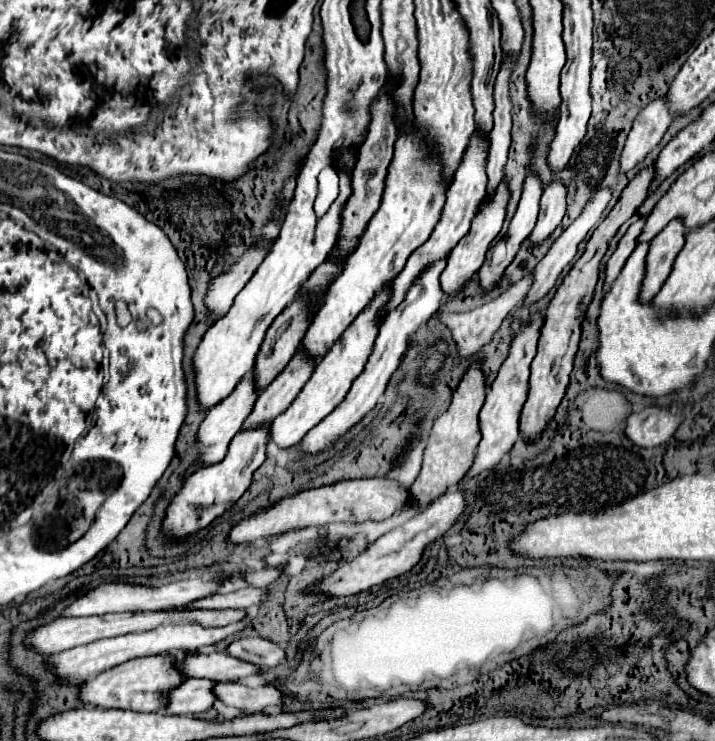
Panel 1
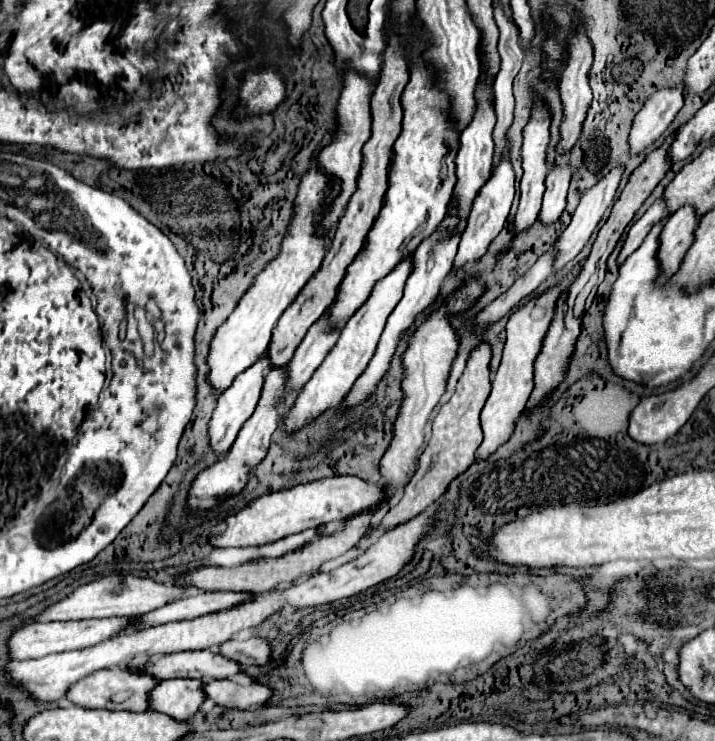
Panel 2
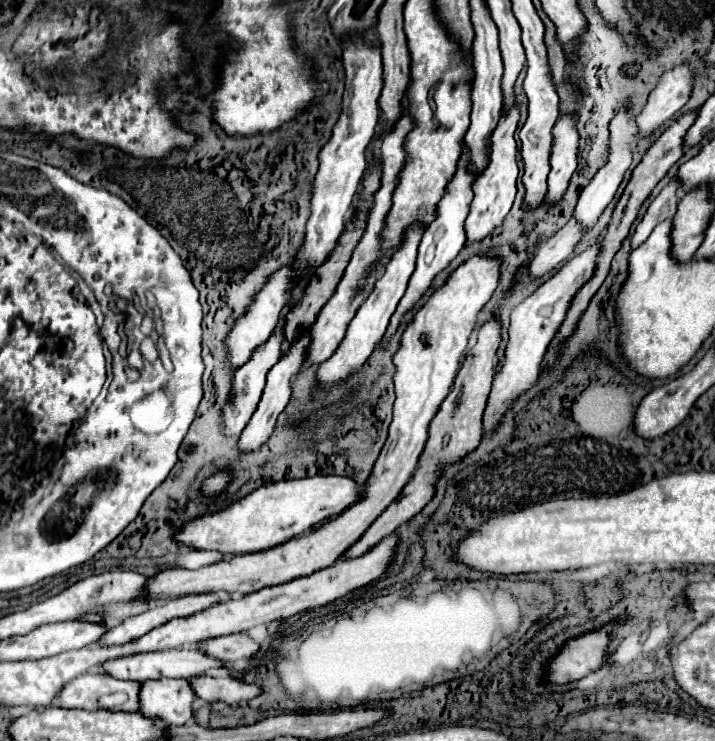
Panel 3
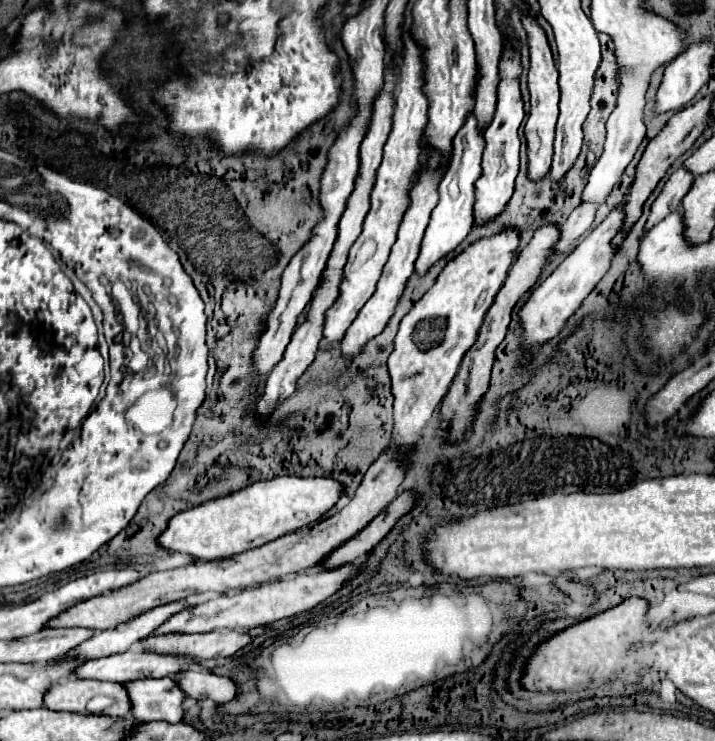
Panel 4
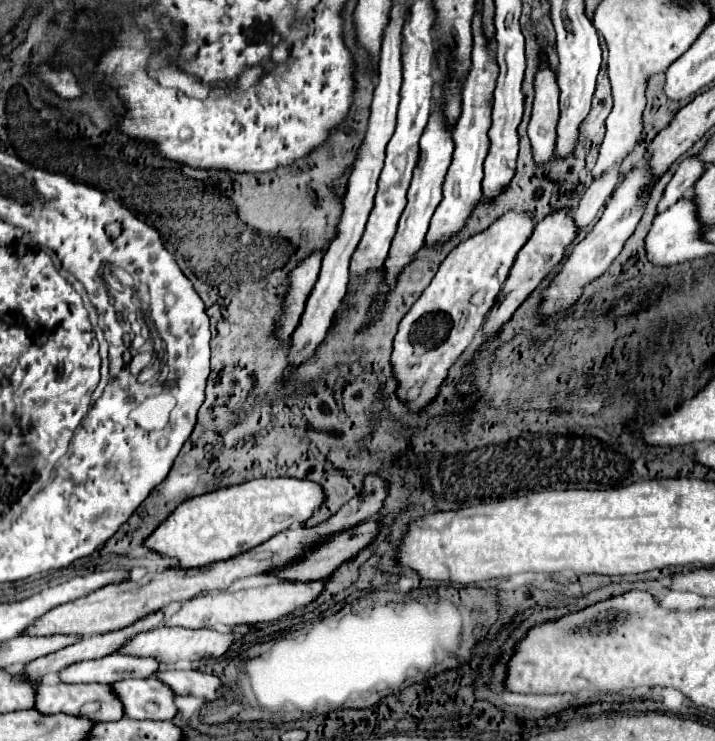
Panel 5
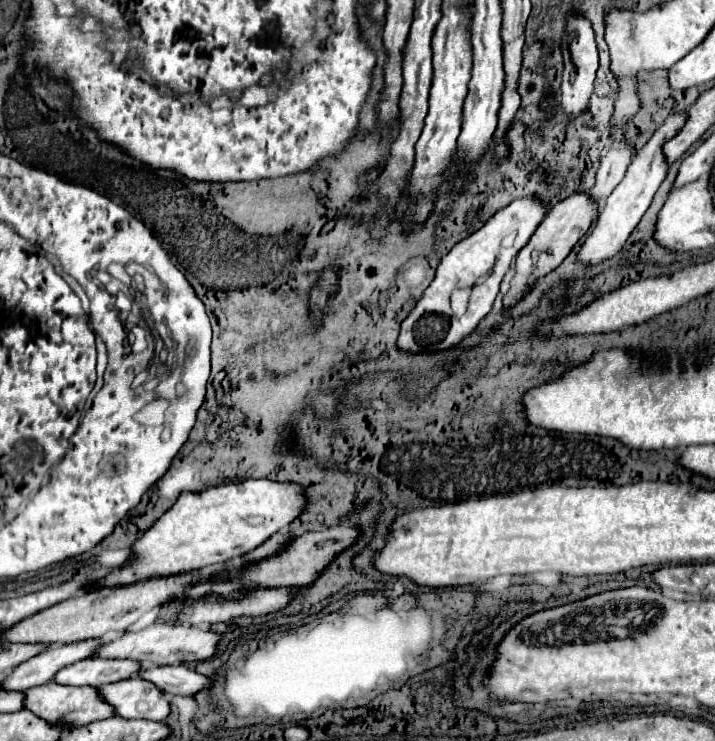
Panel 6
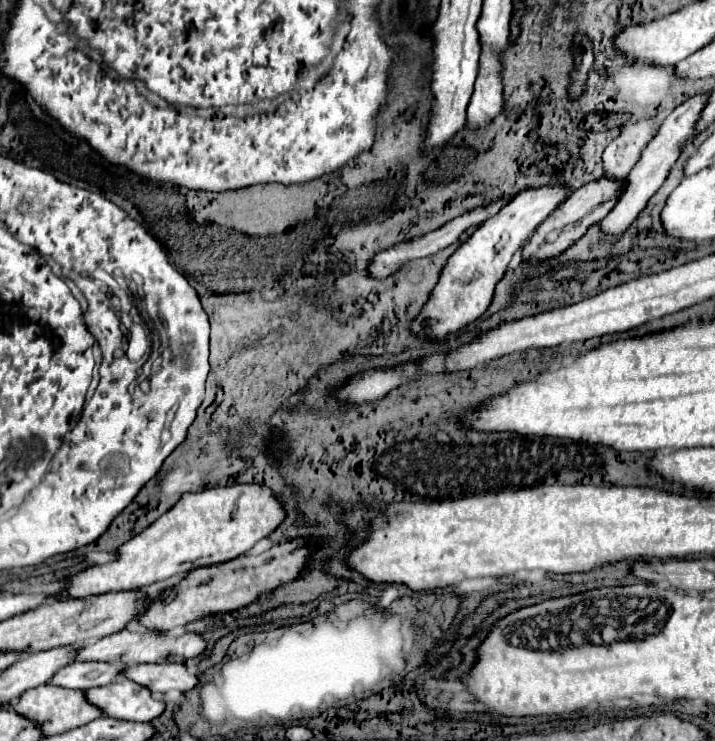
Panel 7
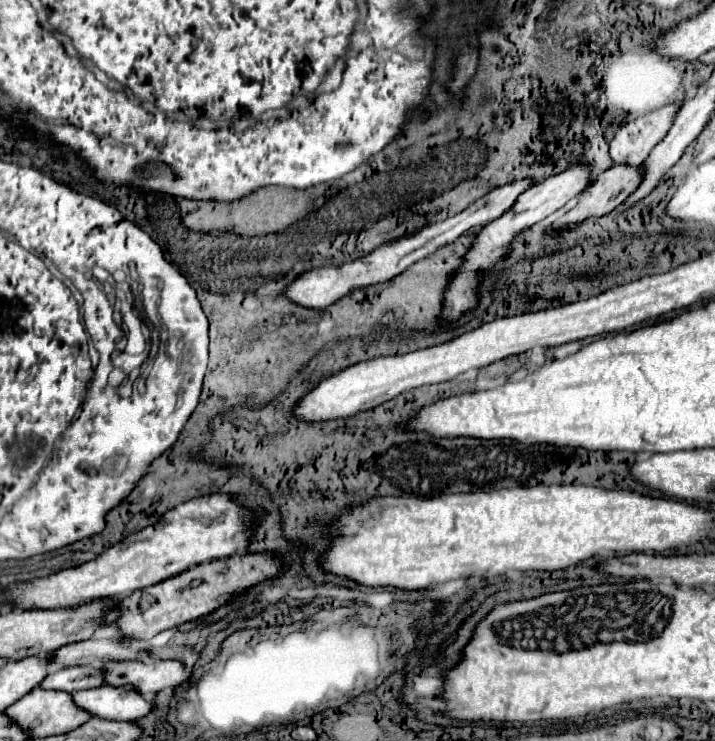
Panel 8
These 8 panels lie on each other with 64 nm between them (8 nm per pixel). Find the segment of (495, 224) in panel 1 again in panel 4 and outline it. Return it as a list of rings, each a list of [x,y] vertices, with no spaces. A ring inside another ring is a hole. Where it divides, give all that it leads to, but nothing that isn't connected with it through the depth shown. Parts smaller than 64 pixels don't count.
[[[504,42],[502,60],[500,60],[500,86],[498,86],[498,106],[496,116],[492,124],[486,128],[486,148],[482,156],[482,176],[476,184],[476,200],[474,200],[474,226],[486,224],[486,220],[494,220],[494,216],[502,214],[502,208],[510,202],[510,196],[514,194],[514,180],[518,176],[518,150],[520,150],[520,138],[518,128],[524,118],[522,110],[522,96],[518,88],[518,76],[522,72],[520,54],[508,50]]]

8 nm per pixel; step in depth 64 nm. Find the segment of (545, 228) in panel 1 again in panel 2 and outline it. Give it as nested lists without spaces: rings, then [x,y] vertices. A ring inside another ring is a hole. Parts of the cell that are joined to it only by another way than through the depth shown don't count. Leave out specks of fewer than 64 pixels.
[[[560,158],[556,160],[556,168],[546,176],[546,192],[538,216],[542,224],[554,224],[562,216],[566,208],[568,182],[570,182],[570,166],[566,164],[566,158]]]

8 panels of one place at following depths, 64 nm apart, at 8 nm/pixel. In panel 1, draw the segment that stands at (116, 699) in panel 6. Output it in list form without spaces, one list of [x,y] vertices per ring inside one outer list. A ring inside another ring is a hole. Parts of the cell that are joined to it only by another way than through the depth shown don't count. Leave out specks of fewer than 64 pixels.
[[[190,678],[170,692],[168,714],[194,716],[210,710],[216,700],[218,698],[214,696],[214,682],[202,678]]]

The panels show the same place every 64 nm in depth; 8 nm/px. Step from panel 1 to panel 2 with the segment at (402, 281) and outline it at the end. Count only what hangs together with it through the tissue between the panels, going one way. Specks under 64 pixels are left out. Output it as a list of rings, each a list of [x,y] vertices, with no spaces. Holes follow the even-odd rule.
[[[476,86],[476,114],[474,120],[470,122],[470,126],[462,132],[460,138],[460,150],[456,156],[456,186],[458,188],[458,196],[462,196],[462,224],[458,224],[458,228],[454,228],[454,232],[462,234],[466,228],[466,216],[470,214],[470,204],[474,202],[474,196],[478,194],[478,188],[482,188],[482,182],[486,182],[490,178],[490,170],[492,170],[492,150],[494,150],[494,142],[492,142],[492,130],[496,124],[494,118],[494,94],[492,94],[492,86]]]

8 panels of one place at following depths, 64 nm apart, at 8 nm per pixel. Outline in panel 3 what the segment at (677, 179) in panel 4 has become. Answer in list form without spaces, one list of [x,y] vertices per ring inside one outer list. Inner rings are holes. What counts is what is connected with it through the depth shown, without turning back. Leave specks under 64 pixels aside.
[[[676,178],[670,180],[670,184],[660,192],[660,196],[656,196],[652,200],[652,204],[648,206],[644,218],[638,222],[632,238],[630,238],[630,246],[632,250],[636,250],[652,232],[652,228],[658,222],[664,220],[672,220],[672,216],[676,214],[676,204],[678,204],[678,182]]]

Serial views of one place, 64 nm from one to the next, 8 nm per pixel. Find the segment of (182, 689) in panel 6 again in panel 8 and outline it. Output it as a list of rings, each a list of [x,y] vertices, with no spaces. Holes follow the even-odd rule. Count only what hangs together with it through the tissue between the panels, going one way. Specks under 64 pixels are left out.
[[[134,660],[134,662],[106,662],[106,684],[132,684],[142,696],[152,698],[164,688],[188,684],[192,674],[176,660]]]

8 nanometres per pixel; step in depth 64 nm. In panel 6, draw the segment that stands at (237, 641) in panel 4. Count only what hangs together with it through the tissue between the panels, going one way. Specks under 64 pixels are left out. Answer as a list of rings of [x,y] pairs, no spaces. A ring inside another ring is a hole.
[[[156,620],[154,624],[146,626],[138,632],[124,632],[120,638],[102,644],[102,648],[96,652],[98,658],[130,658],[138,660],[146,666],[166,666],[166,664],[180,664],[180,662],[200,662],[214,658],[216,646],[220,644],[222,636],[210,630],[200,630],[184,624],[162,624],[162,620]]]

